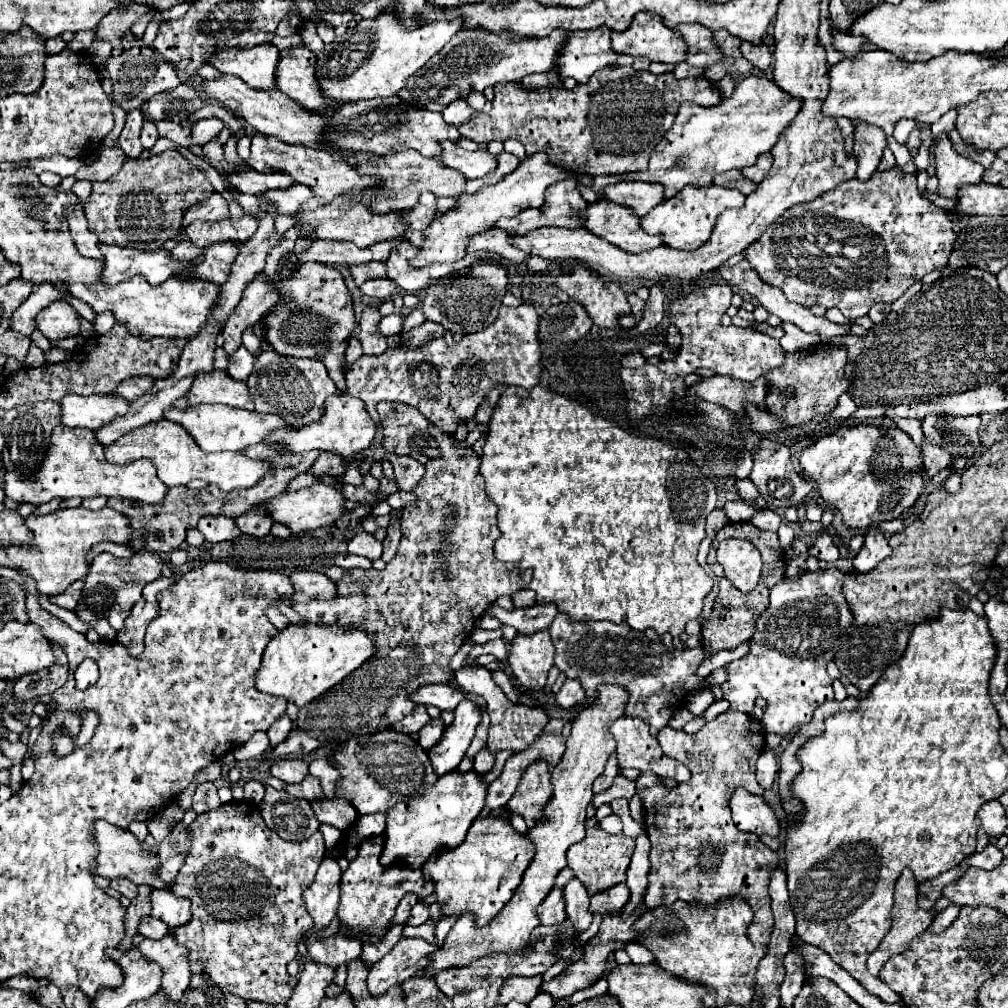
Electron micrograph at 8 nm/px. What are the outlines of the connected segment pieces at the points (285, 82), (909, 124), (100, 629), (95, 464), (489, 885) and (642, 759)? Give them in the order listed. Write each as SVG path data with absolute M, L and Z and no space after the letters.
M307 47L283 49L277 67L277 89L301 103L305 109L329 109L333 107L323 93L319 93L319 81L315 81L315 53Z
M900 119L894 128L893 137L901 144L905 144L913 130L920 130L920 123L914 119Z
M100 619L97 624L92 627L102 639L115 640L117 632L112 629L107 619Z
M57 425L51 435L51 447L47 457L43 459L39 471L33 477L23 477L15 473L5 475L3 491L13 501L27 501L31 505L47 503L55 497L71 499L71 497L125 497L143 503L159 503L167 495L167 485L157 479L155 465L147 459L133 461L129 465L113 465L105 459L105 445L97 441L95 431L89 429L67 429L65 425Z
M489 815L473 821L459 849L449 849L447 853L439 853L439 857L431 857L431 861L423 865L423 873L435 881L437 903L445 917L471 913L475 917L475 927L481 929L511 899L531 857L533 849L529 839L519 835L511 823Z
M619 717L613 725L611 725L611 735L615 737L617 741L617 759L619 759L619 767L621 769L639 769L639 771L653 771L657 773L659 777L669 777L669 779L675 779L677 783L683 783L691 777L689 769L679 763L679 761L673 761L671 757L667 757L663 751L661 751L661 745L655 737L649 735L649 729L647 729L647 723L641 721L641 719L633 719L633 717Z

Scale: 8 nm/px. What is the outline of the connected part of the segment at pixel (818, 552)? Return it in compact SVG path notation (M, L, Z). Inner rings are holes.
M821 533L815 543L809 547L809 553L821 561L827 561L827 563L833 563L839 559L839 549L835 547L835 543L831 541L831 537L827 533Z

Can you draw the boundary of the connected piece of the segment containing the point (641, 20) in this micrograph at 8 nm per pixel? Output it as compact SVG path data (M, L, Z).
M637 13L627 31L611 33L611 41L617 53L645 55L659 63L677 65L687 57L687 43L683 37L669 29L655 13Z

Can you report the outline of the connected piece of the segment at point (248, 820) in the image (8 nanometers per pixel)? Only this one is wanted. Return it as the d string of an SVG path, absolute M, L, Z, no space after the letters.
M247 801L223 803L215 811L199 815L189 827L193 841L183 869L171 885L171 893L191 901L191 921L171 931L179 945L189 949L189 963L201 961L205 973L223 989L245 1001L255 999L263 1003L285 1003L291 997L287 985L287 963L297 955L297 943L303 931L313 927L313 921L303 905L303 891L315 879L317 867L325 857L325 843L321 831L303 843L283 841L275 831L267 829L259 811L251 811Z

